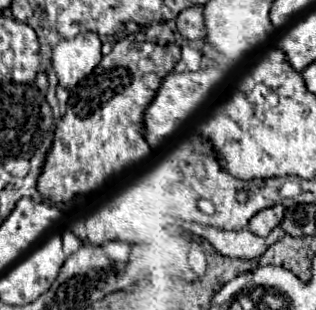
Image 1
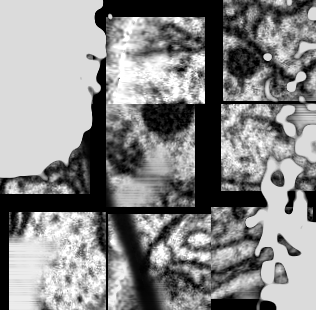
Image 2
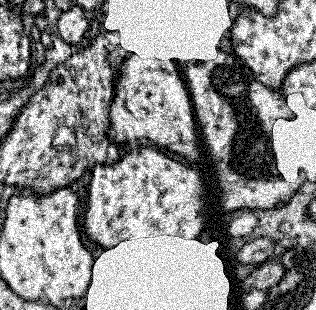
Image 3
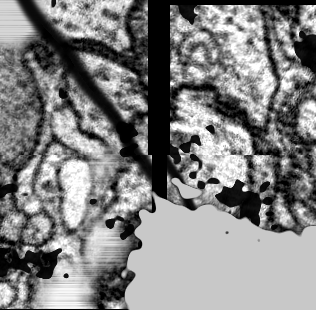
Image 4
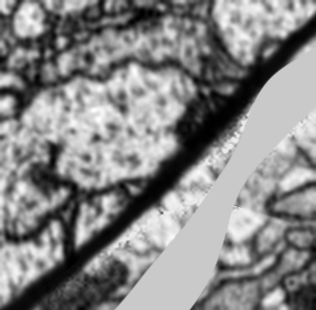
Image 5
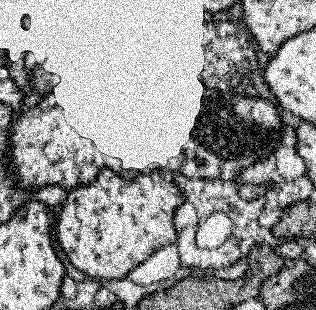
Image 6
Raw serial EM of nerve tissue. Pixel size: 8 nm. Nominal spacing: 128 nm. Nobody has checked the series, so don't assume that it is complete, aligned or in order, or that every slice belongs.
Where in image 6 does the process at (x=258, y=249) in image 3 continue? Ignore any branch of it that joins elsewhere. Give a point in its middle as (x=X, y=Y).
(x=289, y=249)

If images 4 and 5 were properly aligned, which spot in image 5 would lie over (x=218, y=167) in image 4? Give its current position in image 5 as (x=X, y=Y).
(x=140, y=107)

